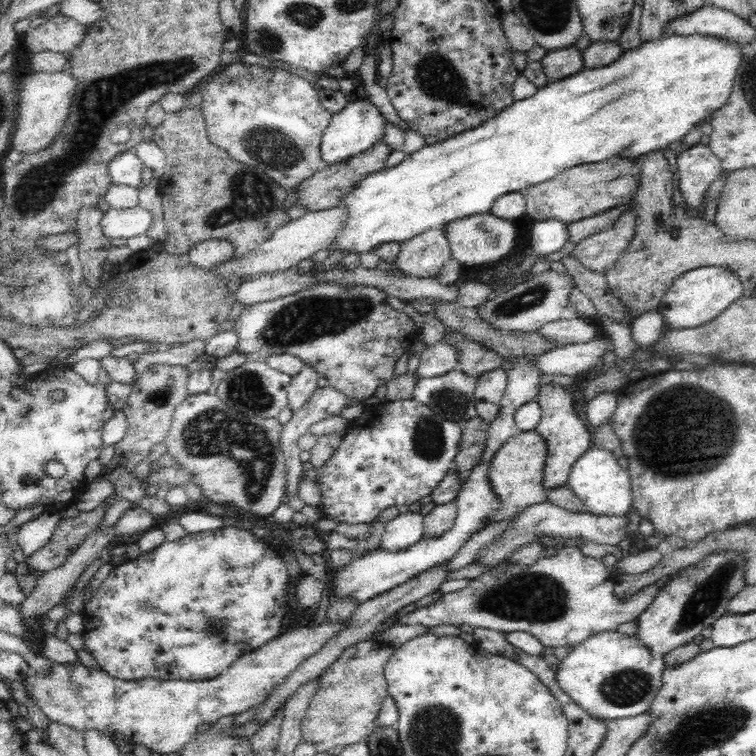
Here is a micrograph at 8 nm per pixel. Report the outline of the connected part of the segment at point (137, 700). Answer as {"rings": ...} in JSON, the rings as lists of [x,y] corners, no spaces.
{"rings":[[[325,621],[319,626],[296,627],[295,629],[283,631],[276,638],[260,646],[258,650],[247,652],[234,660],[225,672],[214,679],[207,680],[160,680],[143,679],[136,681],[119,680],[109,676],[102,670],[90,670],[85,668],[81,660],[72,664],[55,664],[48,675],[32,672],[24,680],[24,688],[34,699],[38,708],[52,721],[72,727],[72,729],[83,734],[85,730],[94,729],[104,733],[106,736],[121,734],[126,742],[142,744],[158,754],[170,754],[178,752],[185,744],[198,734],[200,724],[215,723],[223,716],[236,715],[246,712],[249,708],[261,704],[270,692],[285,682],[294,670],[314,652],[318,652],[326,644],[326,640],[338,636],[338,632],[344,628],[348,621]]]}

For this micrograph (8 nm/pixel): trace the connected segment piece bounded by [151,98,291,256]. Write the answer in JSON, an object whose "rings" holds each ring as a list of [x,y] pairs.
{"rings":[[[194,98],[190,100],[187,105],[184,105],[182,110],[179,110],[175,113],[167,113],[166,118],[164,118],[164,122],[162,122],[158,128],[154,128],[154,136],[151,140],[158,144],[166,155],[165,168],[160,180],[158,180],[161,188],[160,195],[162,196],[163,221],[166,225],[166,244],[164,244],[164,248],[166,248],[170,254],[186,254],[186,252],[188,252],[188,250],[190,250],[195,244],[204,242],[204,240],[226,239],[234,245],[235,256],[244,256],[246,252],[254,252],[258,244],[266,242],[274,230],[277,228],[282,228],[284,224],[288,224],[288,222],[291,221],[288,211],[284,209],[284,202],[288,198],[289,190],[281,188],[280,184],[274,181],[274,179],[270,178],[265,170],[254,168],[234,160],[230,155],[227,154],[226,151],[212,144],[209,139],[210,138],[207,134],[207,125],[204,116],[202,115],[202,111],[200,111],[200,104]]]}

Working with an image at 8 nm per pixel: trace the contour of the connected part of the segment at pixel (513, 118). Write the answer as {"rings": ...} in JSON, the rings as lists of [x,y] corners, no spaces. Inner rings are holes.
{"rings":[[[699,34],[693,35],[668,35],[655,41],[646,41],[638,47],[624,51],[622,56],[618,57],[613,64],[603,68],[583,69],[581,72],[568,76],[563,80],[549,82],[547,86],[540,88],[533,96],[527,100],[515,101],[512,105],[498,111],[496,116],[492,116],[486,120],[482,126],[474,127],[472,130],[462,132],[450,139],[441,140],[436,144],[426,144],[413,152],[406,155],[404,160],[396,166],[386,167],[378,172],[372,172],[360,180],[357,188],[347,195],[338,208],[346,209],[346,222],[340,228],[338,236],[334,238],[332,250],[344,250],[347,252],[358,252],[359,254],[373,252],[379,244],[385,242],[396,241],[404,242],[412,238],[415,234],[424,232],[432,227],[444,227],[446,223],[453,220],[461,219],[465,216],[472,216],[478,213],[491,212],[492,206],[498,198],[509,194],[510,192],[522,192],[529,186],[540,184],[554,178],[559,172],[565,171],[572,166],[581,164],[597,163],[608,160],[614,155],[618,155],[627,159],[635,160],[637,157],[647,155],[649,152],[666,149],[671,142],[676,140],[684,140],[690,132],[695,131],[705,118],[709,118],[721,106],[724,106],[729,100],[732,93],[738,68],[742,63],[743,46],[736,41],[730,43],[722,39],[722,37],[704,36]]]}

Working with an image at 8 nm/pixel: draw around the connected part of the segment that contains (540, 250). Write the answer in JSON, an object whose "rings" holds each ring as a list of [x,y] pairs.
{"rings":[[[550,219],[535,221],[530,228],[530,238],[528,238],[528,248],[530,254],[552,254],[560,250],[569,241],[568,222]]]}

